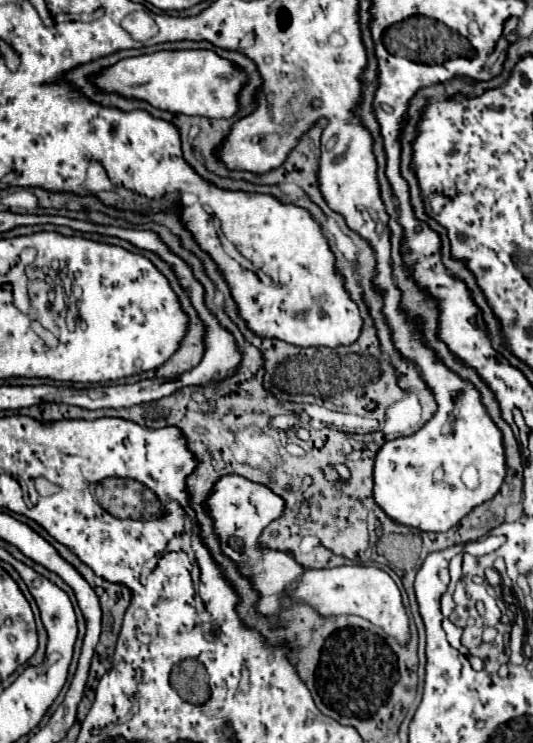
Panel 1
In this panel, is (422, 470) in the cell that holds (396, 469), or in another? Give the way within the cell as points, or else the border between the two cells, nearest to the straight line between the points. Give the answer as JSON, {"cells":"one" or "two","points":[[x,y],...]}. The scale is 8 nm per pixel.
{"cells":"one","points":[[416,480]]}

